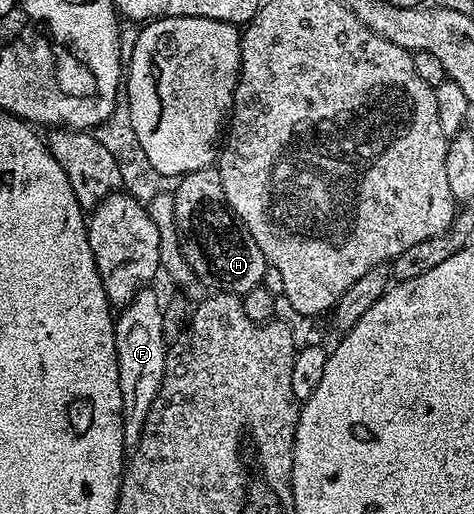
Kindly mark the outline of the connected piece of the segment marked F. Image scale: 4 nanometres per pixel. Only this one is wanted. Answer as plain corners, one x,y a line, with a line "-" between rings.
144,285
131,297
131,303
125,305
115,321
115,352
117,353
117,377
121,385
121,409
123,410
123,446
134,449
141,437
141,429
145,429
145,417
149,417
149,409
157,397
157,389
161,389
161,381
165,373
165,357
169,341
163,335
163,308
159,303
159,295
154,286

